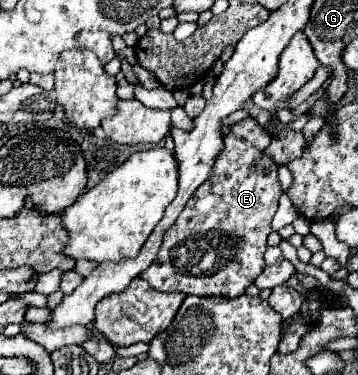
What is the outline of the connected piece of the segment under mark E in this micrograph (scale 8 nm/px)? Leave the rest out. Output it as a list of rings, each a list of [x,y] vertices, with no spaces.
[[[244,119],[232,127],[224,137],[224,151],[216,157],[214,175],[196,189],[194,197],[186,203],[176,223],[166,231],[162,247],[152,263],[140,277],[156,291],[182,291],[198,297],[238,297],[264,269],[266,239],[272,233],[272,217],[278,209],[282,187],[278,181],[278,165],[262,155],[268,147],[270,135],[254,119]]]

